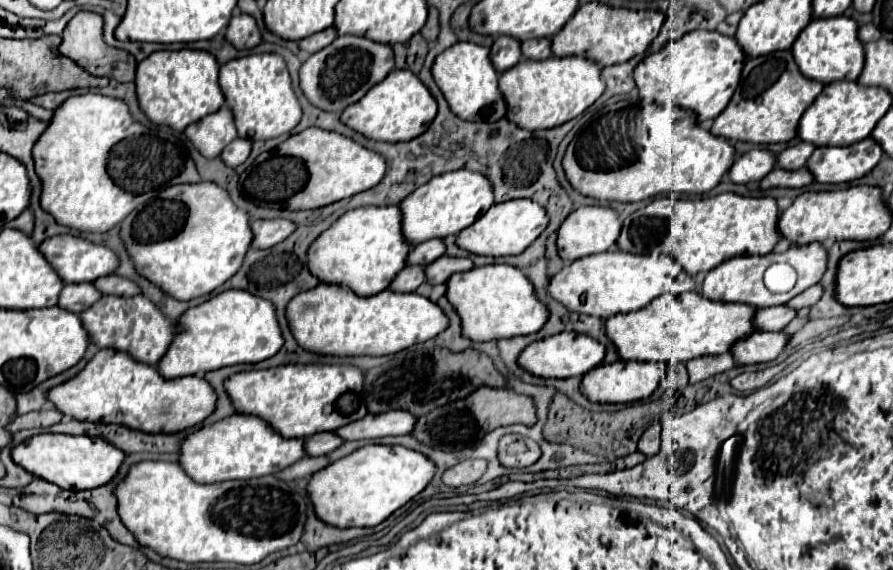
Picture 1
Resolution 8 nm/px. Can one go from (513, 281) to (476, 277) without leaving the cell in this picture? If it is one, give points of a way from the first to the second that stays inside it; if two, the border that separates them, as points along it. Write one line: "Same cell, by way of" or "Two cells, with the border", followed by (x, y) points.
Same cell, by way of (478, 287)

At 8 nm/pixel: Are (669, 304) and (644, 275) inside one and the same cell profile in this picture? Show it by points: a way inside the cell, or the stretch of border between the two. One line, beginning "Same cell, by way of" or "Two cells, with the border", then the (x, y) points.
Two cells, with the border (604, 319), (620, 313), (636, 312), (647, 306), (647, 304), (652, 303), (659, 296), (668, 293), (679, 295), (685, 292), (696, 291)

